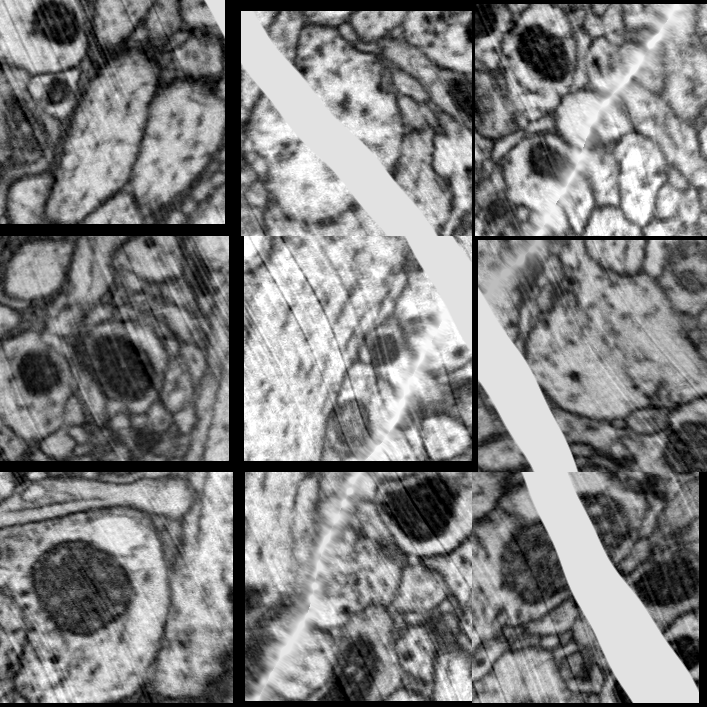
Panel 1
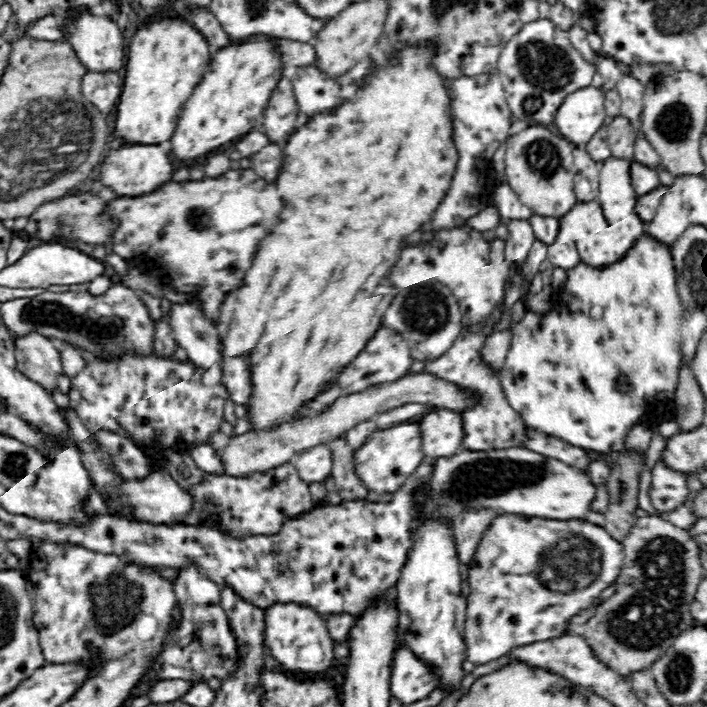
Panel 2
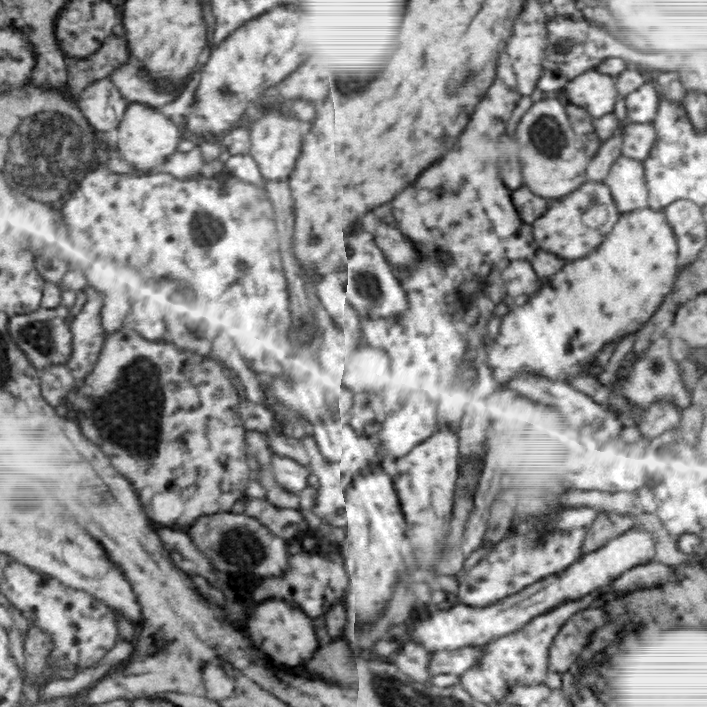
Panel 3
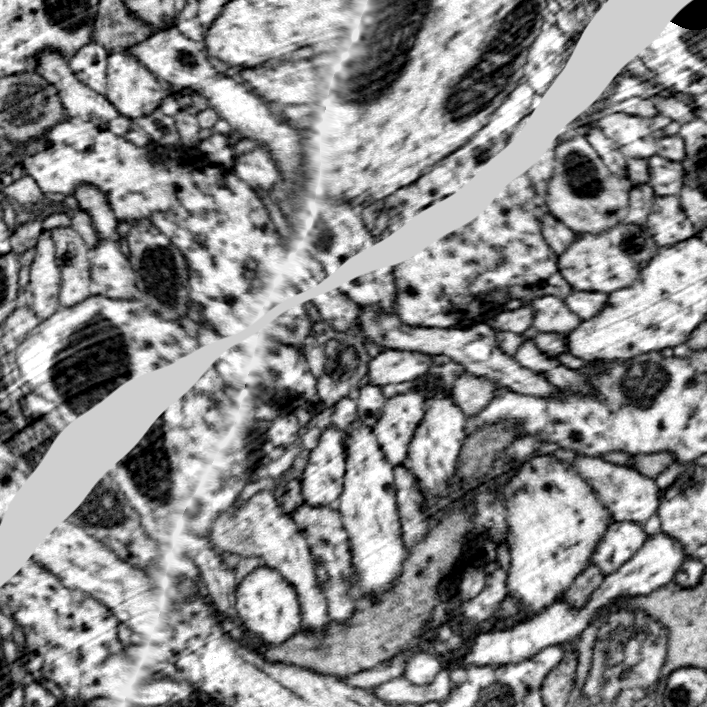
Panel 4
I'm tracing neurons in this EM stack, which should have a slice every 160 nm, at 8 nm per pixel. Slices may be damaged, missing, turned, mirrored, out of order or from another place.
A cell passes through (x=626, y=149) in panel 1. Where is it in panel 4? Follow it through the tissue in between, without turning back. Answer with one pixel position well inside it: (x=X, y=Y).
(x=668, y=222)

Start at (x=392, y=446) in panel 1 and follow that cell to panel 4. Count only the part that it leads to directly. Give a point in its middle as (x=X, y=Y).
(x=324, y=478)

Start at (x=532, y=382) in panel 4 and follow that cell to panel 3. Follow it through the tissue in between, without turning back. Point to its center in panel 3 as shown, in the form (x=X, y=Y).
(x=577, y=408)

